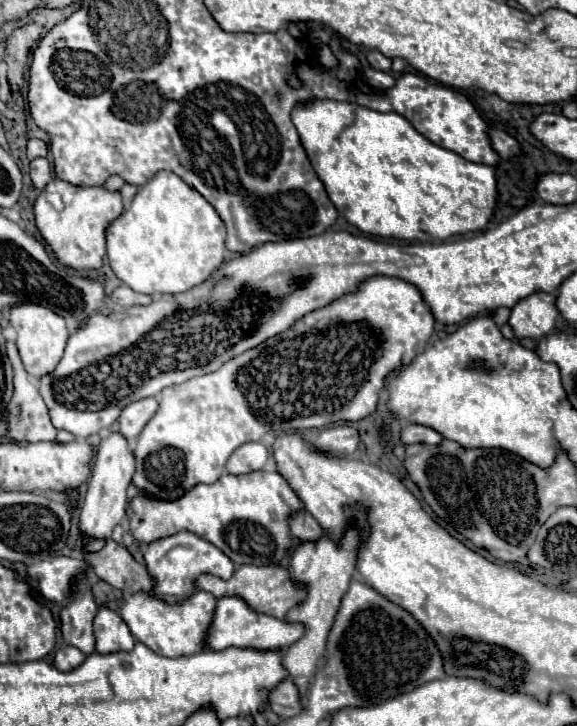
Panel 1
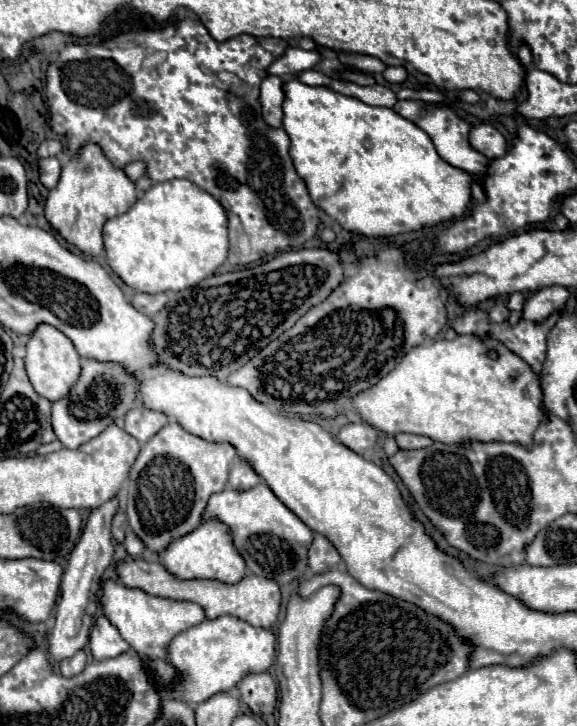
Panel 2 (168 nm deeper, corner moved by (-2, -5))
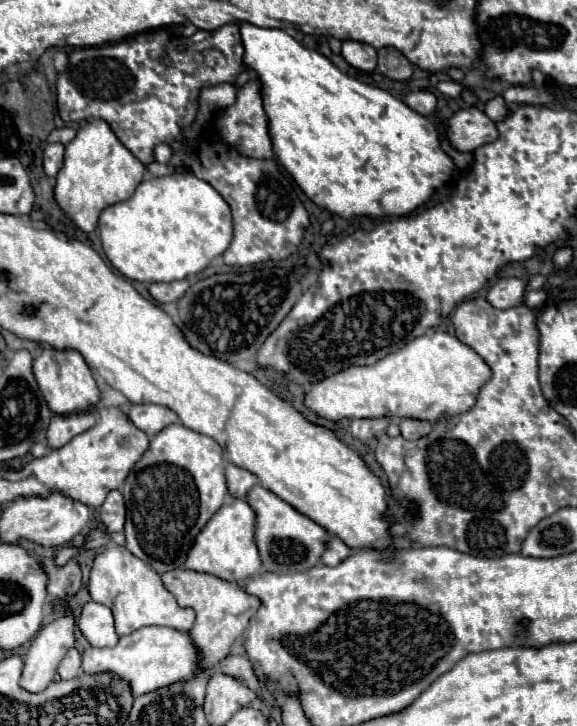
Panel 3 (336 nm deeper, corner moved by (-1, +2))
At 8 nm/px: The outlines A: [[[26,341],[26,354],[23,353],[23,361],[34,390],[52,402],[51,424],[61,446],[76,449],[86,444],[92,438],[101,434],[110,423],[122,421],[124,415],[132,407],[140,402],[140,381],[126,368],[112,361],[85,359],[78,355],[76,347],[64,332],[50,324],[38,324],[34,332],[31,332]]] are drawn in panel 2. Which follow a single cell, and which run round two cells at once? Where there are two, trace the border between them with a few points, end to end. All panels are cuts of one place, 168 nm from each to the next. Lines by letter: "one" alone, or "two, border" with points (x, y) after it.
A: two, border (81, 357), (79, 359), (80, 371), (71, 388), (61, 398), (55, 399), (52, 402)

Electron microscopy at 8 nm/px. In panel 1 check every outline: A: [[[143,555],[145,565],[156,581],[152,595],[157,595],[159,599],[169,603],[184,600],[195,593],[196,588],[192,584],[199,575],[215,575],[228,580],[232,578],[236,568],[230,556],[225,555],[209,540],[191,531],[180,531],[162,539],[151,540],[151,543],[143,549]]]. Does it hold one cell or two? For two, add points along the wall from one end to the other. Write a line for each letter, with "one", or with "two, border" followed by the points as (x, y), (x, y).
A: one

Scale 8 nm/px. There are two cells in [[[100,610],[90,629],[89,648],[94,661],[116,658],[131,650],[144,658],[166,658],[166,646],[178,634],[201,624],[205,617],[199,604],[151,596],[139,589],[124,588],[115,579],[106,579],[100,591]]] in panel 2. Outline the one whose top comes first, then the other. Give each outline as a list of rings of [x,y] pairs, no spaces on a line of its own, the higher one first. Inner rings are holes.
[[[106,579],[100,591],[100,610],[120,631],[130,649],[144,658],[166,658],[166,646],[178,634],[201,624],[205,617],[199,604],[151,596],[139,589],[124,588],[115,579]]]
[[[101,613],[98,614],[98,618],[90,629],[89,646],[94,661],[116,658],[132,650],[128,642],[120,635],[118,628]]]

